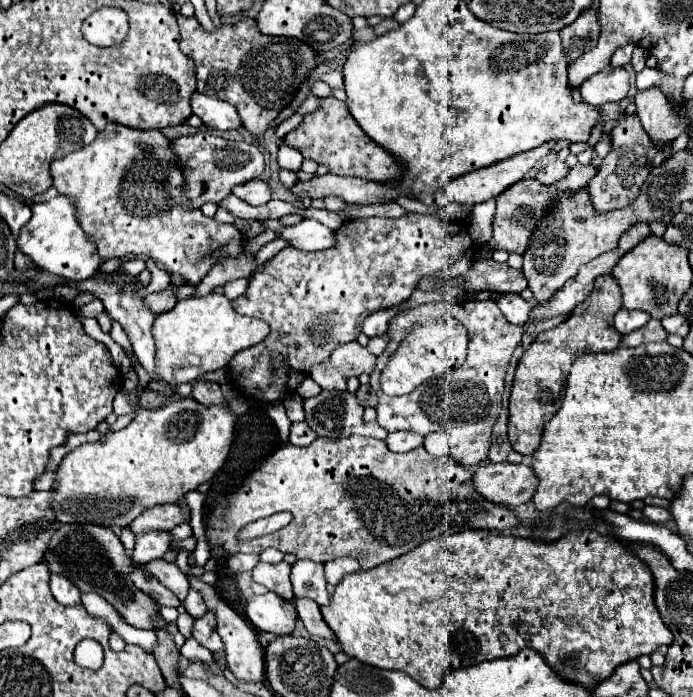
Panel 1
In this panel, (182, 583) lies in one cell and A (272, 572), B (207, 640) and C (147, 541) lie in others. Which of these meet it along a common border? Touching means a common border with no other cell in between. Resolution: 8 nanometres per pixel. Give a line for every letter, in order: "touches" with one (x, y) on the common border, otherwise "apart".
A: apart
B: apart
C: touches (152, 560)

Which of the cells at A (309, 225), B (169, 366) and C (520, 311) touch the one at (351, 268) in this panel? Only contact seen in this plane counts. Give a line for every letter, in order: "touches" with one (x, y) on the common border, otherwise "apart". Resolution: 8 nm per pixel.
A: touches (316, 250)
B: touches (249, 316)
C: touches (511, 292)

